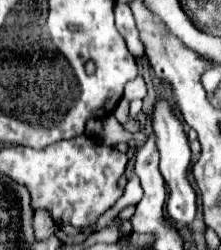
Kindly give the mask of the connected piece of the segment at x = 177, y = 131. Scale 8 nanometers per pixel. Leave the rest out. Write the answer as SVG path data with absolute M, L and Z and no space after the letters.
M163 100L155 104L153 130L157 134L157 148L159 148L159 154L161 154L161 174L167 182L167 186L169 186L167 216L169 216L171 222L191 224L197 216L197 196L195 196L195 190L193 190L193 186L187 178L187 170L189 170L189 164L191 164L191 150L189 150L187 136L185 136L181 120L171 114L171 108Z

